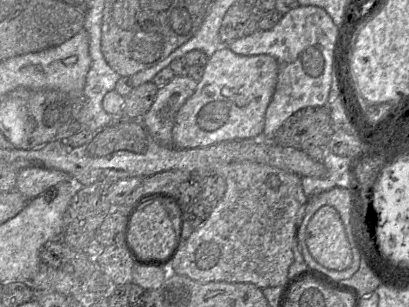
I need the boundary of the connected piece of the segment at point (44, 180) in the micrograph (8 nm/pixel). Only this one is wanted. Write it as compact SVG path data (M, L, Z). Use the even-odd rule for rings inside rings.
M24 168L18 172L15 190L27 199L34 199L69 179L68 174L56 169Z

